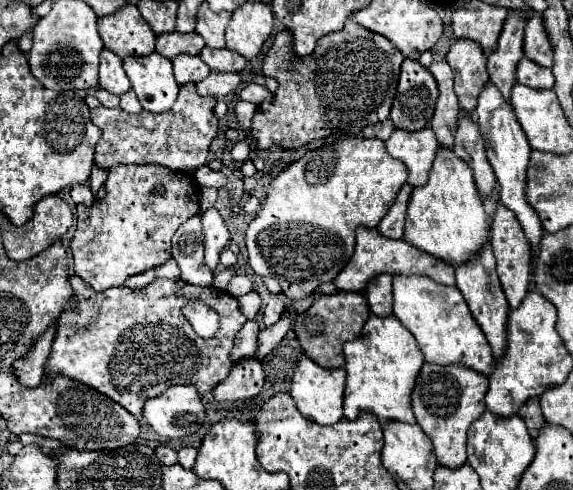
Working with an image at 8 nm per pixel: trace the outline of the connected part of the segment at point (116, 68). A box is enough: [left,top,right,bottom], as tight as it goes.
[99,49,131,95]

